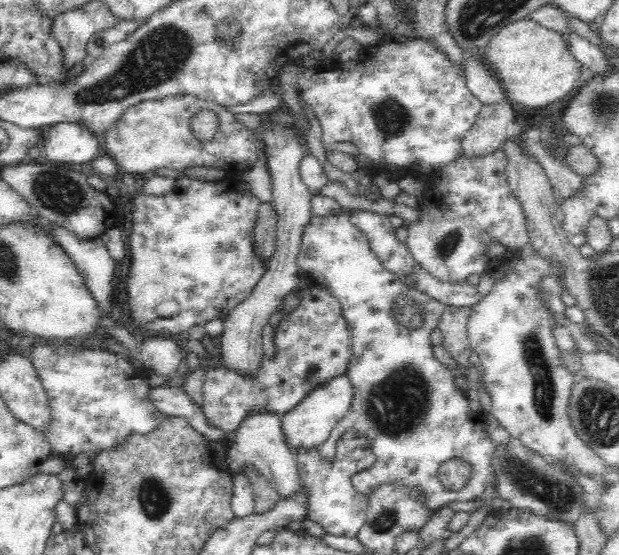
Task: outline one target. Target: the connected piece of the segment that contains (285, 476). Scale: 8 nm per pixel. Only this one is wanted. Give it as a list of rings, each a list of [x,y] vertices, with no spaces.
[[[256,414],[248,418],[235,430],[235,439],[230,443],[227,463],[233,474],[245,467],[255,468],[279,497],[292,494],[300,485],[296,466],[296,455],[287,448],[282,438],[281,418],[271,414]]]

